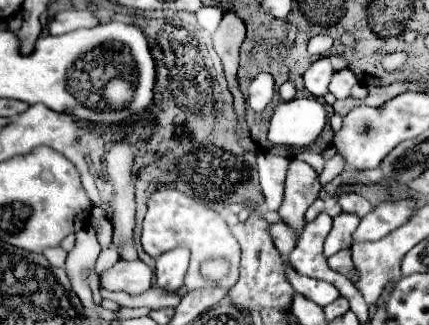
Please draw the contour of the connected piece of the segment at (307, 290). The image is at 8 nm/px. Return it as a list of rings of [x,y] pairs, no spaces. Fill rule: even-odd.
[[[283,258],[283,264],[285,264],[287,280],[293,286],[293,290],[299,292],[299,294],[303,294],[303,296],[307,296],[307,298],[311,298],[319,306],[327,306],[327,304],[331,304],[339,296],[339,292],[337,292],[335,286],[293,272],[293,266],[289,266],[289,260],[287,258]]]

